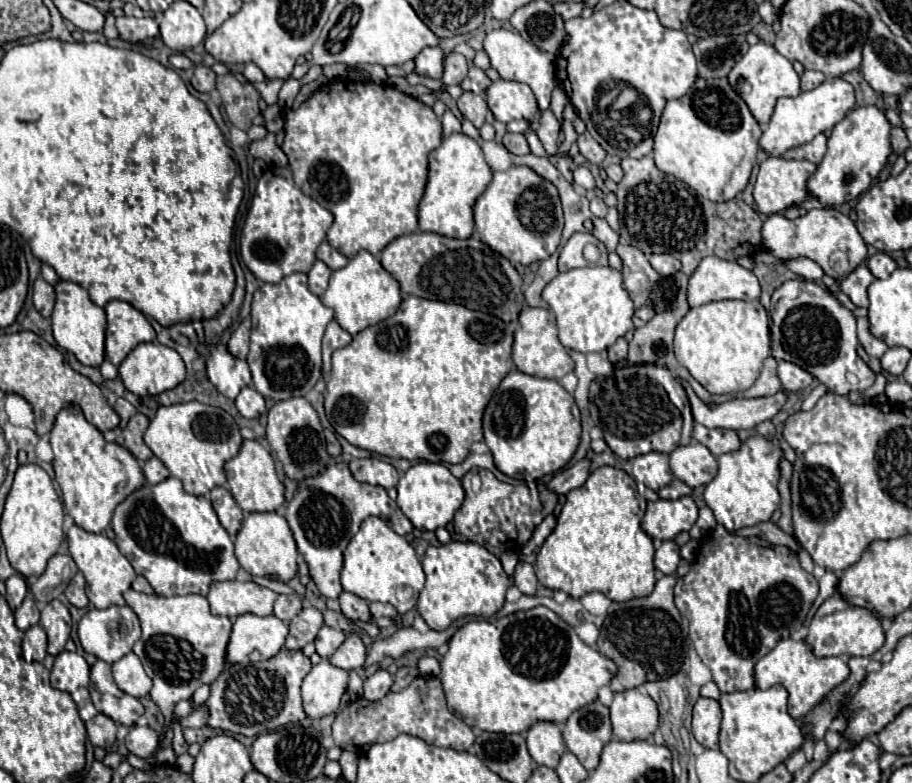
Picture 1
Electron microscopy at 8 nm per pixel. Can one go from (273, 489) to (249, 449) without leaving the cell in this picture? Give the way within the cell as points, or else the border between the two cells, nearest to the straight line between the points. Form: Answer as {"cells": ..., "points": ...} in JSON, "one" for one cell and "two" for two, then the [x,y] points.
{"cells":"one","points":[[271,480],[258,451]]}

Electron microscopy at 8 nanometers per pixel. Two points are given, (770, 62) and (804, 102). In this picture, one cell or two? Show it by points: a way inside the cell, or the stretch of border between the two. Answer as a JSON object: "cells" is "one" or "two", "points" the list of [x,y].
{"cells":"two","points":[[763,127],[769,124],[771,115],[775,110],[775,105],[781,97],[797,97],[802,92]]}

